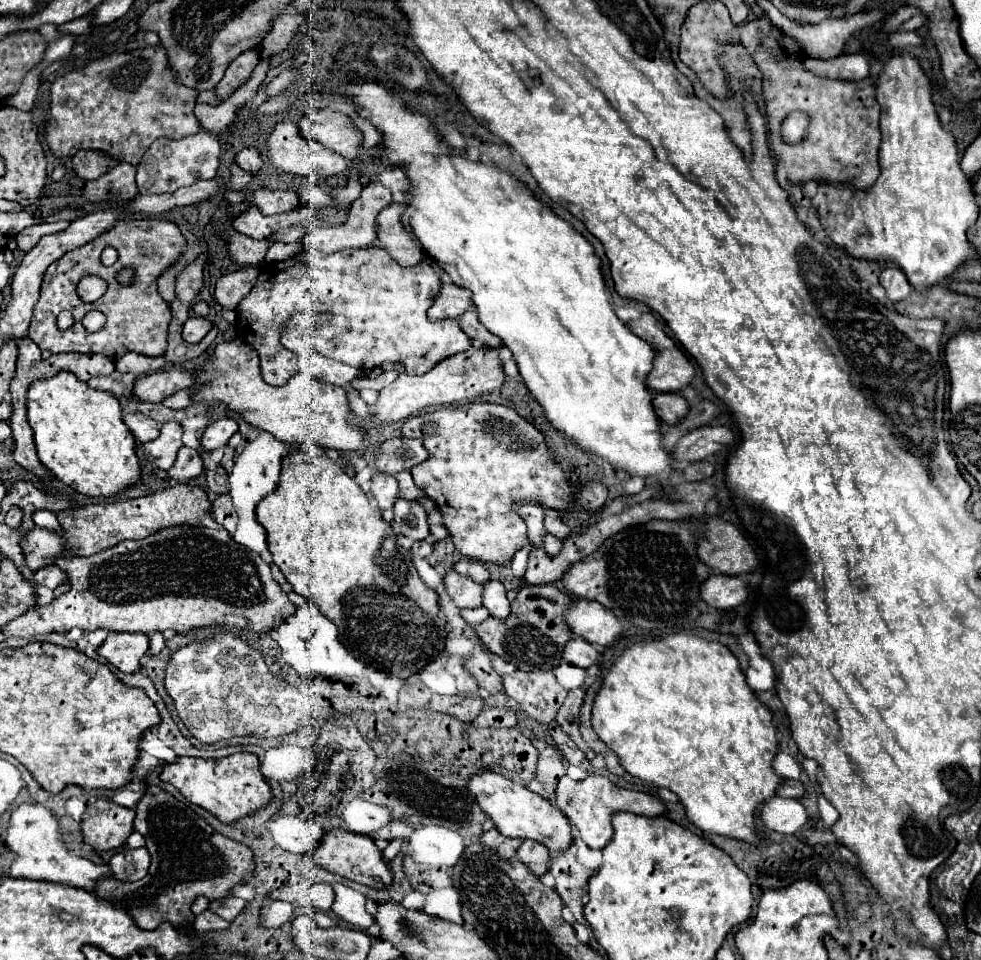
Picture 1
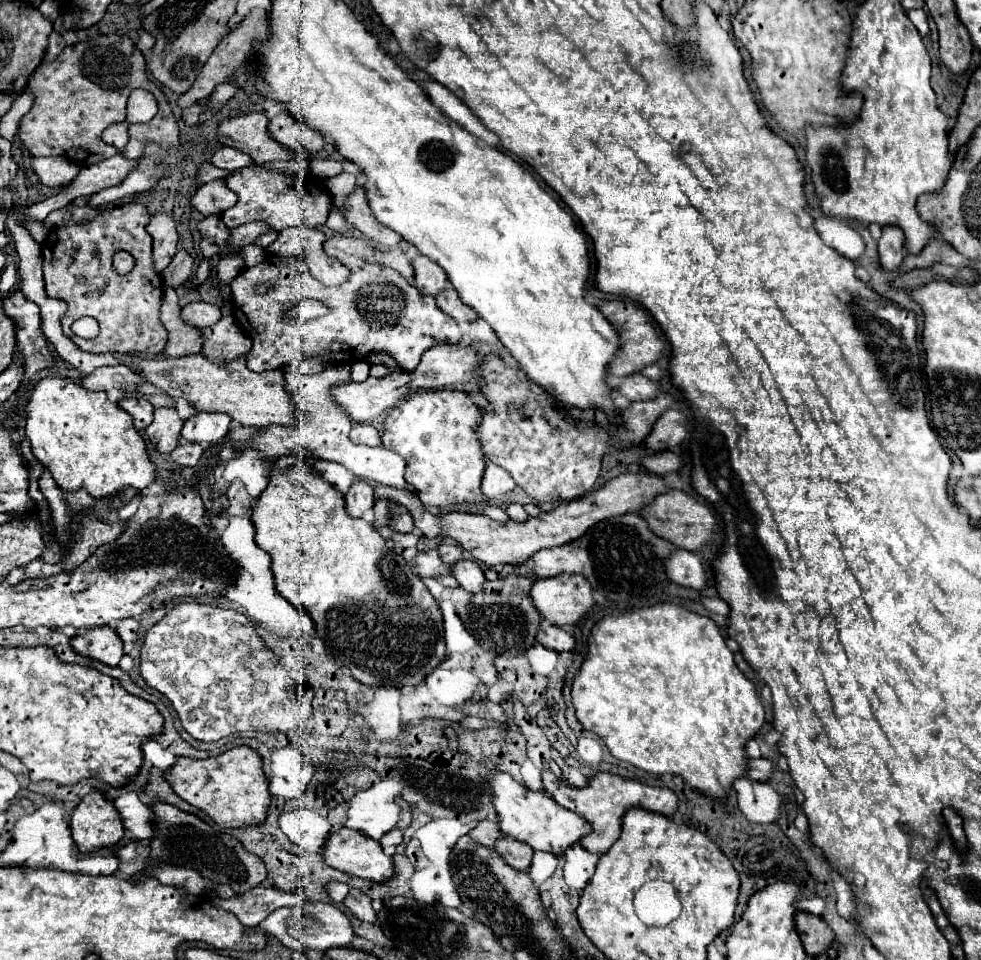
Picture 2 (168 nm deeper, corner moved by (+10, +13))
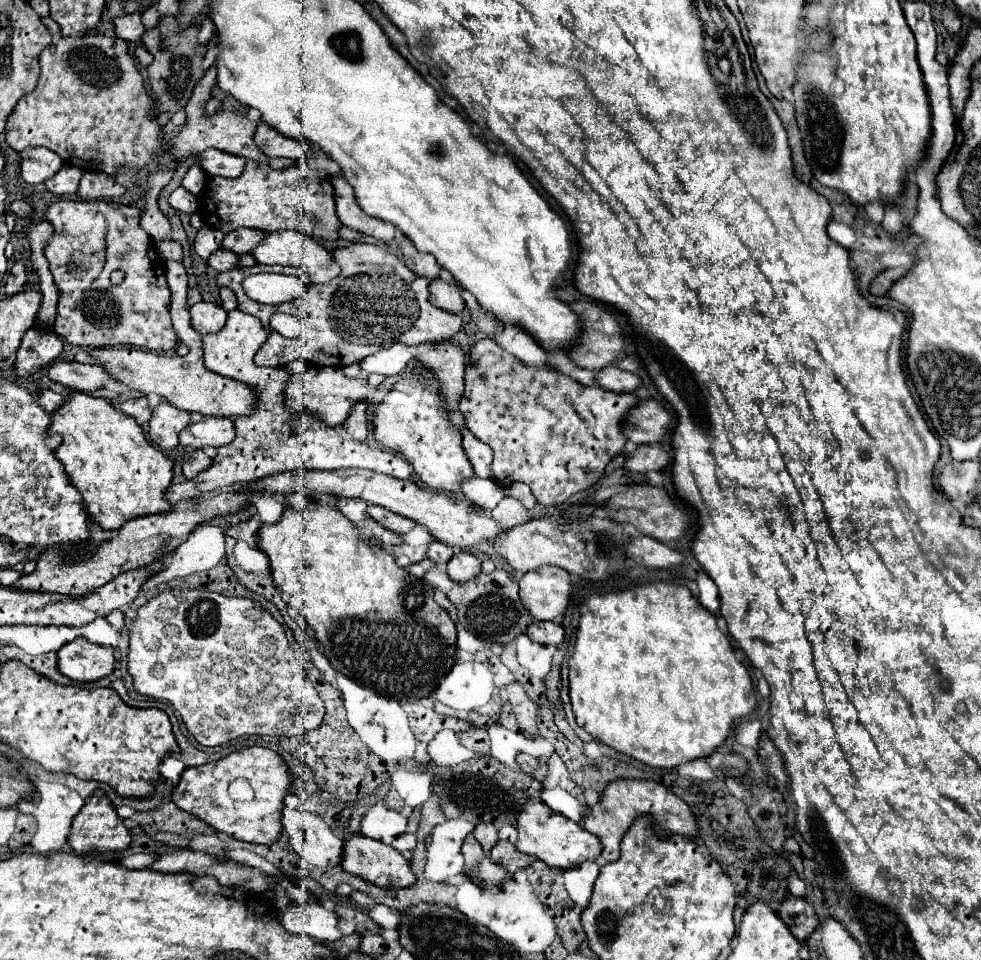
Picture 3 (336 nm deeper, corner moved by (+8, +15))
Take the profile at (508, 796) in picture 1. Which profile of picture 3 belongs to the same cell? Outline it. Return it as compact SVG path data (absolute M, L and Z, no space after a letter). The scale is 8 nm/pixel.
M529 800L517 812L515 830L519 834L517 844L515 844L517 850L525 852L525 854L533 854L553 868L565 870L565 868L571 868L573 864L583 864L587 860L595 860L601 852L601 842L595 834L587 832L581 824L565 818L563 814L553 812L547 804L537 802L537 800Z

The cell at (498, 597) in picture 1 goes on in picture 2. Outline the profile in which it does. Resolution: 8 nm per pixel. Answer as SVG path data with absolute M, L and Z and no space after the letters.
M463 558L461 562L455 562L451 566L453 570L453 578L459 582L461 588L465 588L467 592L481 592L485 576L483 576L483 568L479 566L479 562Z

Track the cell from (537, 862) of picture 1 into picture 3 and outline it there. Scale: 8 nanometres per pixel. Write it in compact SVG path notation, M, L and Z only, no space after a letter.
M499 840L495 844L495 848L491 848L491 860L495 860L499 866L503 866L509 874L515 874L517 870L527 868L535 860L535 856L519 852L509 840Z

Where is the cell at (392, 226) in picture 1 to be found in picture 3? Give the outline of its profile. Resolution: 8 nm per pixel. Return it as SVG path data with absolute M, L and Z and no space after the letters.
M345 178L333 180L333 190L335 190L335 202L337 202L337 216L343 226L349 226L357 232L363 232L363 234L373 236L383 242L387 242L395 236L393 224L371 218L361 210L361 206L355 200L355 192Z

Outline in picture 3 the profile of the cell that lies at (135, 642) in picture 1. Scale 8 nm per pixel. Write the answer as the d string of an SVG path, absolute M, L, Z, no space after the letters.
M87 638L65 644L57 656L59 670L77 682L93 682L109 676L115 668L115 648L93 644Z

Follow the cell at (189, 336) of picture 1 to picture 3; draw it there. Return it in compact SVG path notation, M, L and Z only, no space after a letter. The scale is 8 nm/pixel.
M199 302L191 306L189 312L191 312L191 326L199 332L217 332L227 320L227 312L213 302Z

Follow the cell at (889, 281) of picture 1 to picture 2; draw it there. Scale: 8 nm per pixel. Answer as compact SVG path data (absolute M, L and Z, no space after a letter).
M885 226L879 238L879 258L885 272L897 272L905 256L905 234L899 226Z

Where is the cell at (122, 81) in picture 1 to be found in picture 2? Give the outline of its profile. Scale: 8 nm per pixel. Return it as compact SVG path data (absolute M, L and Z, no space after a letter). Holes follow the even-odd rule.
M109 34L65 46L55 60L41 62L29 80L29 90L35 100L31 110L21 118L19 140L31 156L63 156L79 168L85 168L113 154L141 158L145 146L151 142L161 148L175 148L179 144L179 128L173 120L171 106L157 84L147 78L145 58L127 36ZM135 88L151 92L159 104L159 112L147 124L129 124L129 142L119 152L115 146L107 146L101 134L109 124L125 122L125 102Z

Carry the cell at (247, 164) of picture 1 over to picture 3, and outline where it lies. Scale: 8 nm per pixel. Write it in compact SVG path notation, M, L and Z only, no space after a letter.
M209 148L201 154L201 168L211 174L211 176L225 176L225 178L237 178L243 168L245 168L245 158L239 158L239 156L233 156L229 152L223 152L223 150L215 150L215 148Z

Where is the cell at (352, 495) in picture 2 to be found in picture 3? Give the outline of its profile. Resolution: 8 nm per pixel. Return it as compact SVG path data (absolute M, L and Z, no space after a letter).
M337 498L337 506L339 510L353 522L361 522L365 518L365 508L367 508L367 502L365 500L359 500L359 498Z

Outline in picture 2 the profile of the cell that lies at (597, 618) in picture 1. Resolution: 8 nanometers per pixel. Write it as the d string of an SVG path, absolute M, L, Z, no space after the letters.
M581 574L539 578L529 594L537 612L555 626L577 624L593 606L591 584Z

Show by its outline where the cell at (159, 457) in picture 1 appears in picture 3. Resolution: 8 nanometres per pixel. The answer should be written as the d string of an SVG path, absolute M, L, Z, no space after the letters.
M163 402L157 408L153 408L153 416L149 420L149 436L161 448L175 448L179 444L179 432L189 424L191 418L185 410Z

